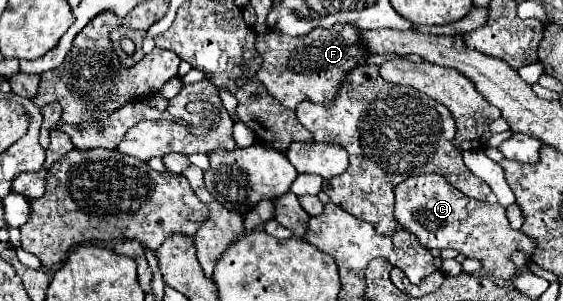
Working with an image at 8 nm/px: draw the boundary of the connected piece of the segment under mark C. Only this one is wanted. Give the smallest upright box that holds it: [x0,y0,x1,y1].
[393,175,535,279]

